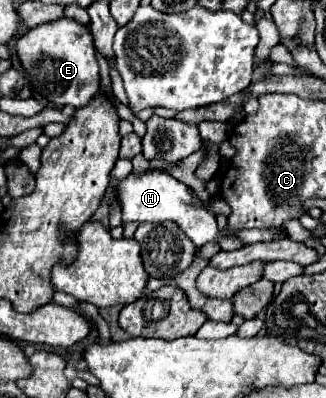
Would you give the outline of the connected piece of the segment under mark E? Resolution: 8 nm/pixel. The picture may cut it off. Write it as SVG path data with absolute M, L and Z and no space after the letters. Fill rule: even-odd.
M62 18L62 22L50 22L46 26L36 26L28 30L16 42L16 54L30 76L30 82L42 98L46 98L56 108L66 104L74 108L86 106L100 90L100 68L94 52L94 42L90 30L72 18Z

